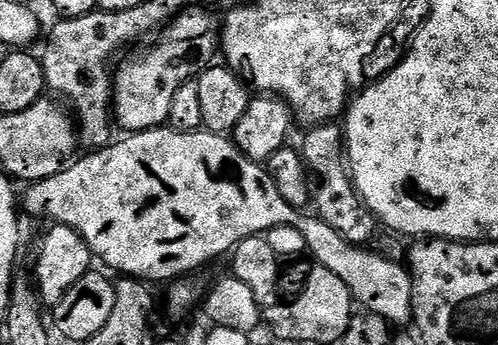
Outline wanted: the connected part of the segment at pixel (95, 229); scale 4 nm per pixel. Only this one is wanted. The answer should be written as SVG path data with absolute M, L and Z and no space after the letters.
M161 126L159 128L151 128L150 130L146 130L145 132L134 132L128 135L125 135L123 137L125 140L120 140L117 139L115 142L111 143L108 145L107 148L102 148L96 151L93 151L91 154L84 154L88 156L81 155L79 158L73 159L71 163L69 163L62 171L60 171L58 174L54 174L50 178L46 178L45 180L38 180L32 183L29 183L27 185L28 188L28 193L25 194L23 193L22 196L22 208L24 211L24 208L26 211L29 212L30 215L32 216L49 216L49 221L51 221L52 224L64 224L68 228L72 228L80 237L83 238L88 243L88 248L89 250L92 251L93 257L97 261L100 260L104 264L109 264L110 267L113 268L114 271L120 272L116 274L123 274L125 277L128 278L139 278L145 282L153 282L152 280L168 280L167 282L175 282L181 278L187 277L189 274L192 274L192 271L195 270L195 268L200 268L203 266L203 264L208 264L211 262L211 260L216 260L219 258L219 256L224 256L227 257L229 253L231 253L232 249L236 247L236 244L238 242L242 242L246 238L250 238L251 236L263 236L270 229L272 228L277 228L278 226L294 226L294 230L298 230L302 234L302 238L304 239L304 246L307 252L307 255L310 257L311 255L313 256L314 259L317 261L315 262L319 267L325 268L326 270L330 270L333 274L333 276L337 278L342 278L342 281L346 282L346 287L350 294L352 295L353 301L357 305L360 304L365 313L374 315L374 316L379 316L381 319L385 320L388 322L389 325L395 326L395 324L408 324L411 325L413 323L413 318L412 318L412 307L414 306L414 286L412 285L412 276L411 273L408 271L407 267L403 263L400 264L396 260L391 260L390 257L388 256L379 256L378 253L376 252L368 252L372 251L369 250L367 247L364 246L357 246L355 244L351 244L350 242L346 242L346 238L342 238L342 234L337 234L335 230L330 230L330 226L326 226L326 222L322 222L319 218L319 216L315 214L309 214L309 216L304 216L308 215L305 214L301 209L295 208L294 206L290 206L290 202L286 202L286 198L282 198L282 194L278 194L278 186L274 186L274 178L272 175L268 172L267 167L263 163L251 160L249 156L245 156L243 152L240 151L239 148L236 147L235 143L227 135L218 133L218 132L209 132L207 130L201 130L198 132L180 132L176 128L171 127L171 126Z

